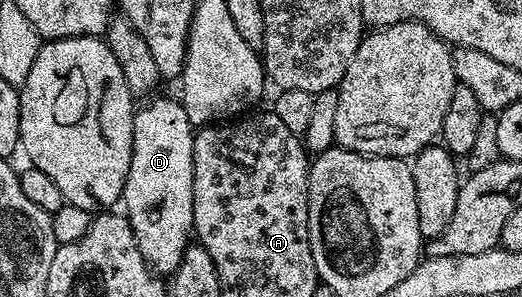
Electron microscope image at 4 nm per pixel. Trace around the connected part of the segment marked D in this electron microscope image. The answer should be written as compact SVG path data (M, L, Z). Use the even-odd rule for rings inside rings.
M156 97L146 100L142 104L146 105L142 109L140 106L133 115L133 150L131 151L131 167L127 171L127 183L125 184L125 196L123 198L125 209L123 208L123 213L124 216L129 218L135 235L135 243L139 243L139 251L153 272L158 275L172 275L179 267L186 247L190 245L191 234L193 233L193 135L195 126L187 119L187 111L181 106L180 100L173 98L172 101L169 97Z

